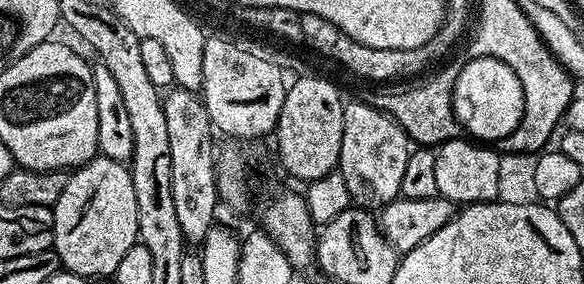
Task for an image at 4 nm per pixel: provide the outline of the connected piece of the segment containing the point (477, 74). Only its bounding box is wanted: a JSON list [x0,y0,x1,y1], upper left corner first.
[451,53,528,142]

